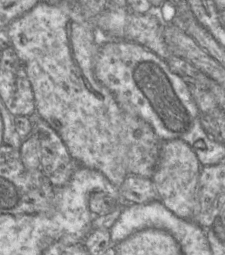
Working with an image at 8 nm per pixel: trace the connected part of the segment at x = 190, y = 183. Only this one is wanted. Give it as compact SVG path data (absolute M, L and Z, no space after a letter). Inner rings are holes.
M181 139L161 141L157 169L151 180L158 193L159 201L179 218L193 220L201 168L202 165L193 149L186 142Z

